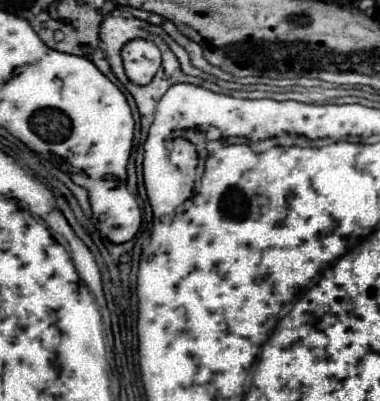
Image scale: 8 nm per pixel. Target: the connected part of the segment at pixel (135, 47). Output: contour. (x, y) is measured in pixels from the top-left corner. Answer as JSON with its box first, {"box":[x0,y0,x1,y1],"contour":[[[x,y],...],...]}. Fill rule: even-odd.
{"box":[121,39,161,85],"contour":[[[133,39],[125,45],[121,55],[125,61],[125,73],[135,85],[147,85],[161,67],[161,51],[151,41]]]}

